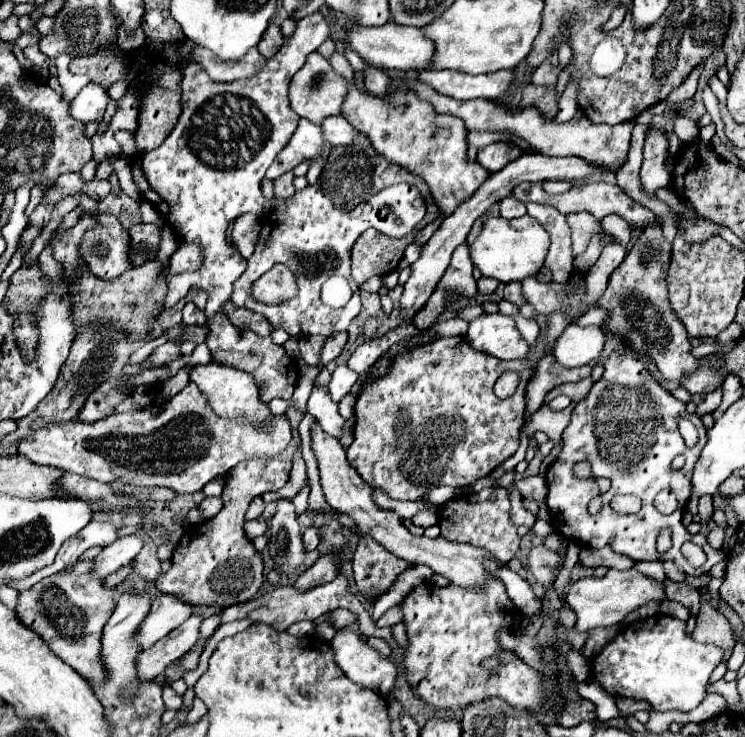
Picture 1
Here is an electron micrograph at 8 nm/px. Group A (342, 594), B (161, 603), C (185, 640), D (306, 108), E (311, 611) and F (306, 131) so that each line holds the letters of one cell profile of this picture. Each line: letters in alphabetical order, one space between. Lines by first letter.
A E
B
C
D
F

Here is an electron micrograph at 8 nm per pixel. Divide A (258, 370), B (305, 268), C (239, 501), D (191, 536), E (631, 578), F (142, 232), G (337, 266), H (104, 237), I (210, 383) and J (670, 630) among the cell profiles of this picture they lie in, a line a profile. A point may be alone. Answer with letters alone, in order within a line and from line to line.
A
B G
C D
E
F
H
I
J

